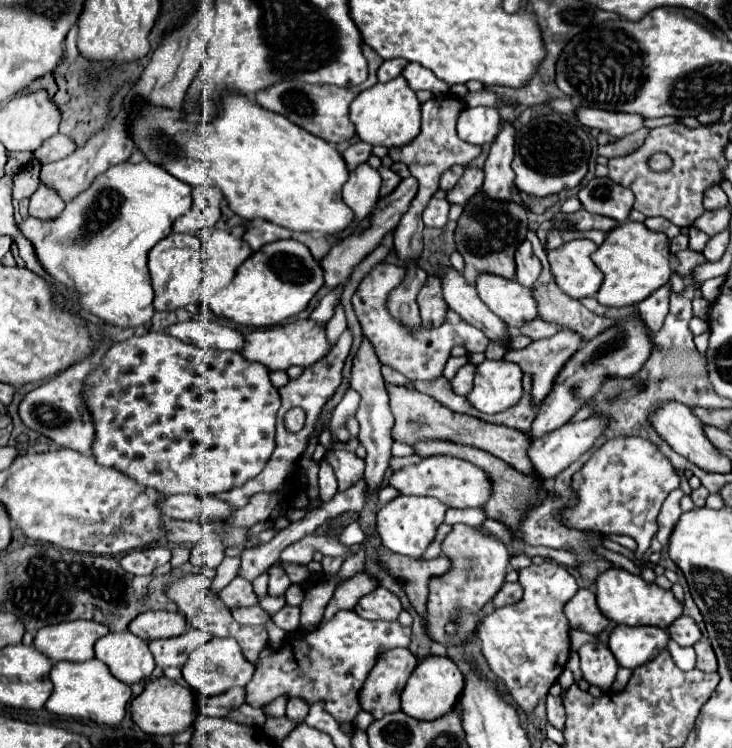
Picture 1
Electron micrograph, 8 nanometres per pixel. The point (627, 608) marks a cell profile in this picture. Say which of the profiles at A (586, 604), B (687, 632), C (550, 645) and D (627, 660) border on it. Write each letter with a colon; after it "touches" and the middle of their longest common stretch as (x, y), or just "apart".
A: touches (598, 606)
B: touches (675, 619)
C: apart
D: touches (642, 625)

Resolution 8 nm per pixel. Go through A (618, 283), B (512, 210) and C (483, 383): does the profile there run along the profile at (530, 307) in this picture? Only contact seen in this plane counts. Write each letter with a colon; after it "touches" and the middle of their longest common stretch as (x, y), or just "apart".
A: apart
B: touches (492, 274)
C: apart

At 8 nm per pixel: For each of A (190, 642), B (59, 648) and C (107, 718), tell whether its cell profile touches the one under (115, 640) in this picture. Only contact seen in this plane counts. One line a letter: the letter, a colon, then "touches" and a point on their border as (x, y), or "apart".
A: touches (151, 654)
B: touches (96, 640)
C: touches (110, 671)

